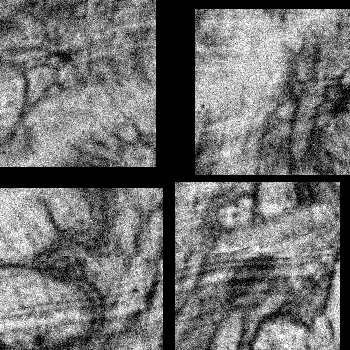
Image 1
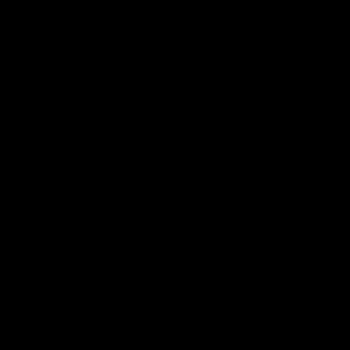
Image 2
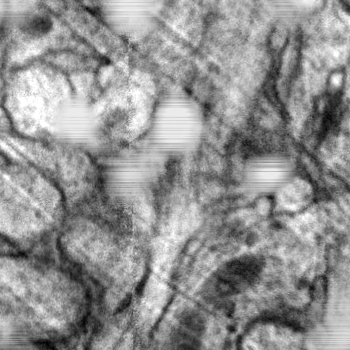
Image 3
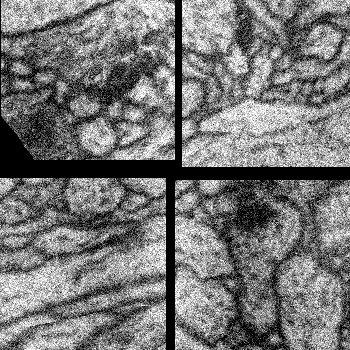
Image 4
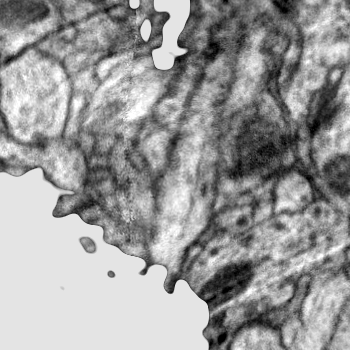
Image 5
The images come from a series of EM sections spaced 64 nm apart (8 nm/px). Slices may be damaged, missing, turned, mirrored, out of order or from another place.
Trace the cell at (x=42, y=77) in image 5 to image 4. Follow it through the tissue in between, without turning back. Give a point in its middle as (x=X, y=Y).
(x=205, y=306)

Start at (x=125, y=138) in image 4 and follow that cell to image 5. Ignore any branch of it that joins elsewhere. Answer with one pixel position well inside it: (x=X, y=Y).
(x=57, y=48)

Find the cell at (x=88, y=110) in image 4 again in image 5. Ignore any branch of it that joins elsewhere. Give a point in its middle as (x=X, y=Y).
(x=76, y=7)

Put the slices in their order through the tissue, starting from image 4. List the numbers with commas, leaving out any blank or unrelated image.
4, 1, 3, 5

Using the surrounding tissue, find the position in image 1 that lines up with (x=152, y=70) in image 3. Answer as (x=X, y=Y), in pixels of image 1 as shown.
(x=111, y=67)

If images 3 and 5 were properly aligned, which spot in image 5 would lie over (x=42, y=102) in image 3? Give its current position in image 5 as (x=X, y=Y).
(x=37, y=101)

